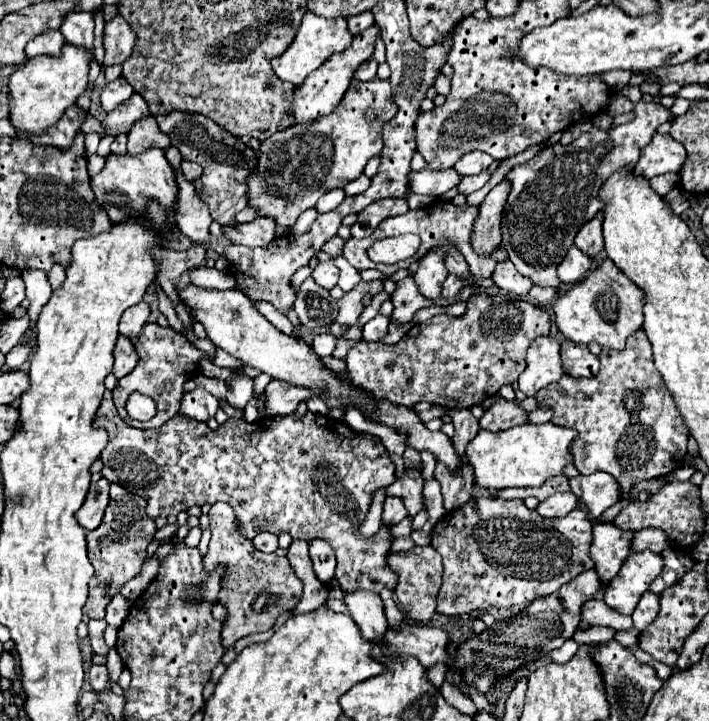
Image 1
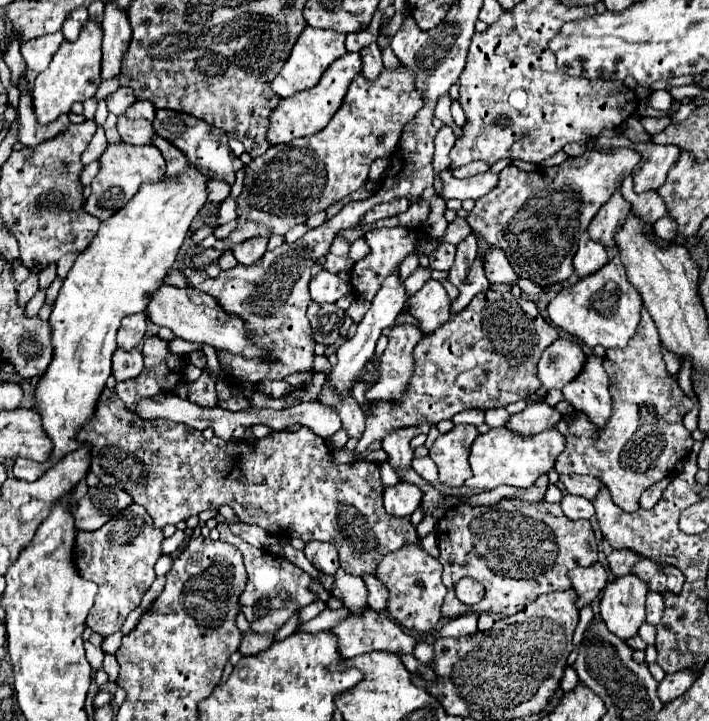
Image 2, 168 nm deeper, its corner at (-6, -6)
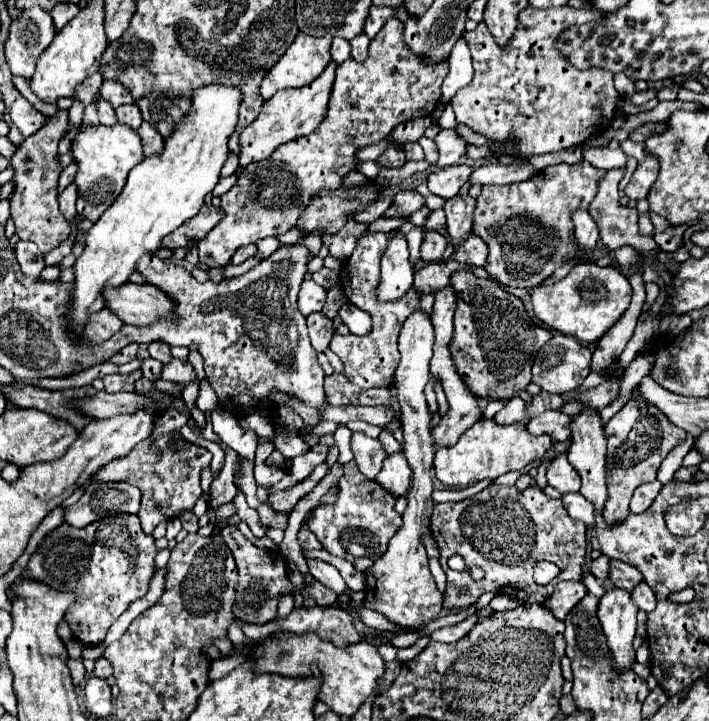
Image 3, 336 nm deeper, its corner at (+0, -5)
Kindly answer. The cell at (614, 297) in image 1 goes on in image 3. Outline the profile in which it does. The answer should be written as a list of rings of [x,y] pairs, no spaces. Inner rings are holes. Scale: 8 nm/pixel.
[[[593,261],[577,263],[567,277],[551,287],[539,287],[531,293],[535,315],[553,331],[571,335],[581,343],[597,343],[627,311],[631,303],[631,285],[613,265],[599,267]]]

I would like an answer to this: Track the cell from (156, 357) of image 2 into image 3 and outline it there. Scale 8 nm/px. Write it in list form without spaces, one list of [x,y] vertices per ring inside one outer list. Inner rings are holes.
[[[133,371],[133,373],[117,373],[117,375],[105,375],[103,383],[105,383],[105,391],[107,393],[119,393],[119,391],[135,391],[135,381],[139,381],[143,377],[141,371]]]

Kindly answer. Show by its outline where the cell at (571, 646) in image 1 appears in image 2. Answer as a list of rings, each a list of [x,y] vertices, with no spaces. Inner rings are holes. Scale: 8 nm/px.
[[[565,668],[563,680],[561,680],[561,690],[563,690],[563,692],[571,692],[571,690],[573,690],[577,684],[579,684],[577,672],[575,672],[573,668]]]

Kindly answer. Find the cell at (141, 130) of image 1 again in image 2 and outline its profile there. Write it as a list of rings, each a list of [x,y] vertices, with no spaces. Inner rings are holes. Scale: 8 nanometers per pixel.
[[[127,116],[117,118],[117,132],[123,142],[129,144],[151,144],[151,138],[155,134],[151,122],[145,120],[129,120]]]

